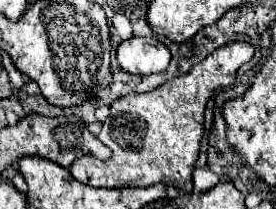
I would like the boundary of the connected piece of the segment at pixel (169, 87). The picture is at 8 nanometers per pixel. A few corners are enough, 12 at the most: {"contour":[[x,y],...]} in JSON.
{"contour":[[219,47],[189,73],[111,103],[91,187],[191,193],[203,111],[255,49]]}

